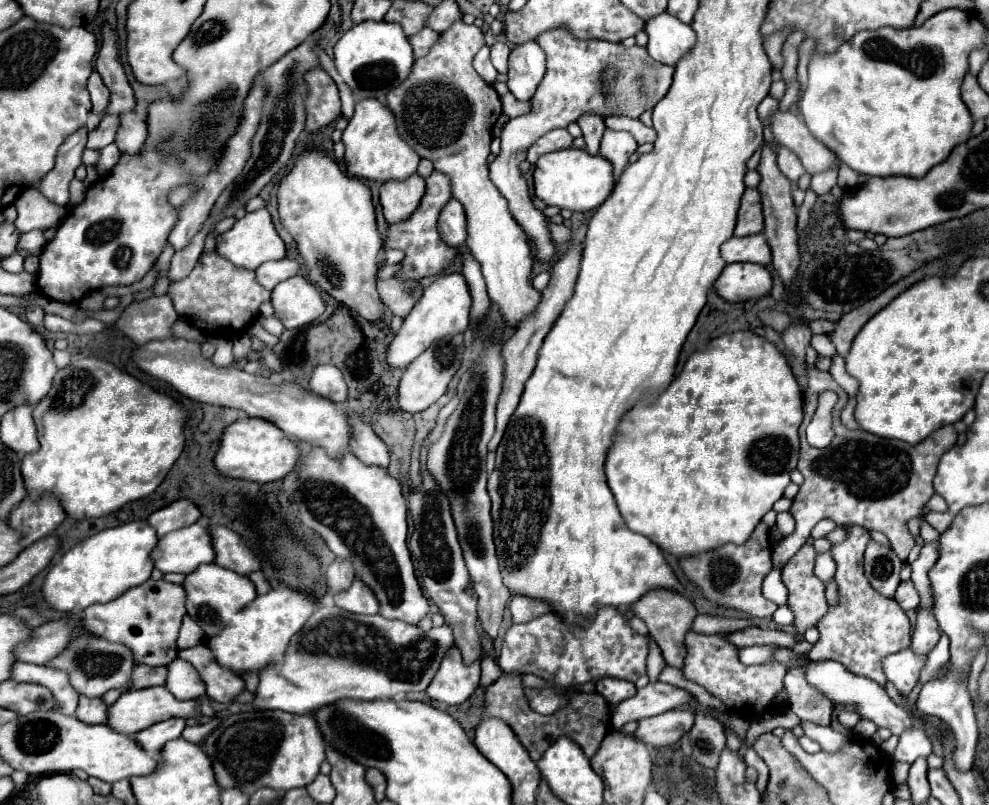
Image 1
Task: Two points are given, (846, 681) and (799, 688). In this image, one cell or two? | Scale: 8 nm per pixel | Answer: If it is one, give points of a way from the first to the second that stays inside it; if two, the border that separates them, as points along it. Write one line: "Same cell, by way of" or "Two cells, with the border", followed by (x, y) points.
Two cells, with the border (797, 665), (799, 667), (805, 667), (807, 681), (812, 686), (815, 686), (818, 690), (821, 690), (831, 700), (831, 703), (834, 705)

